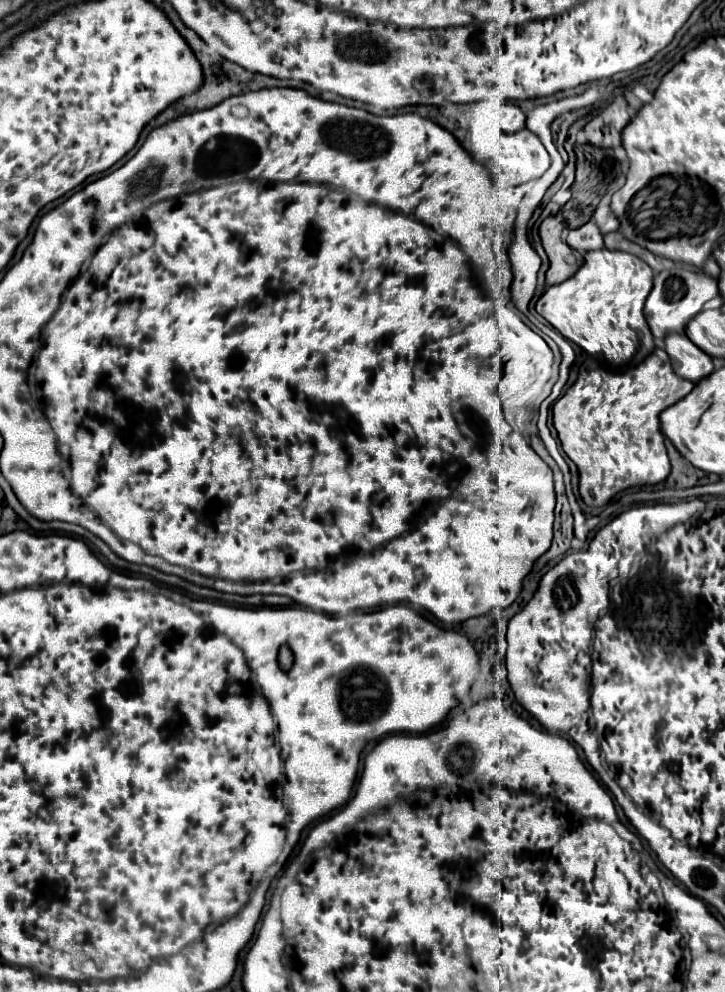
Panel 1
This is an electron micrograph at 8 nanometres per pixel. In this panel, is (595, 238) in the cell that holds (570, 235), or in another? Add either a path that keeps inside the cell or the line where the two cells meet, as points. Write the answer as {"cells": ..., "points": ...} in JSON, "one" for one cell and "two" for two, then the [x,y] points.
{"cells":"one","points":[[577,242],[590,243]]}

